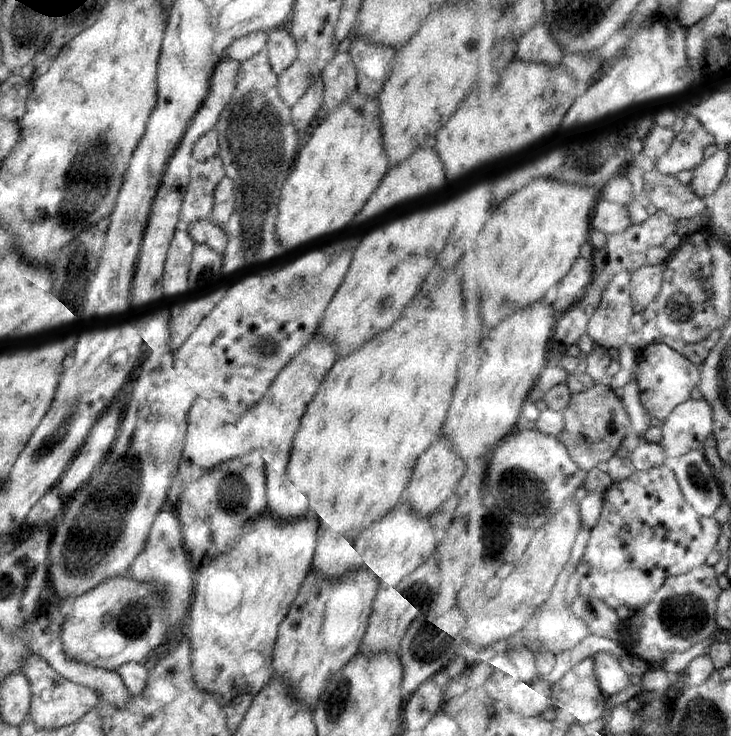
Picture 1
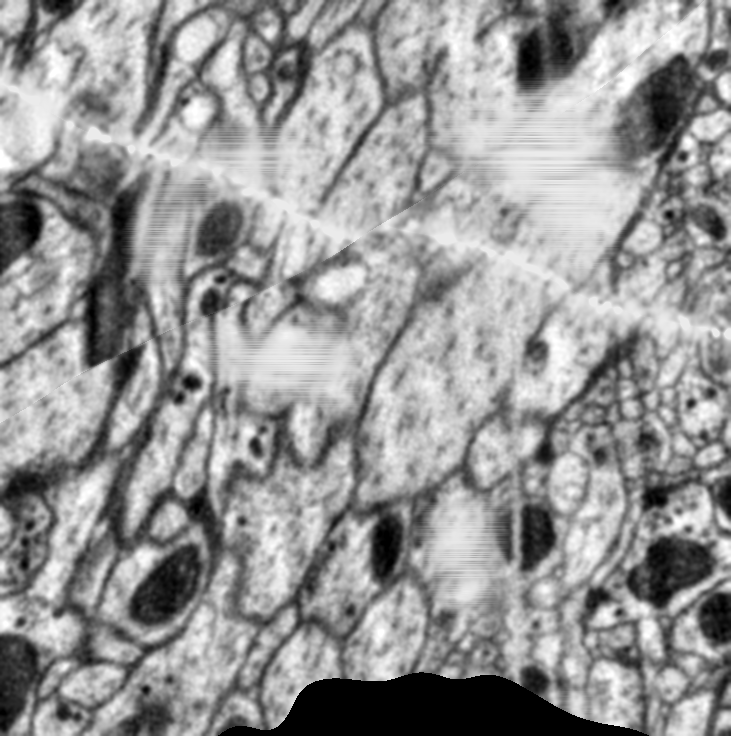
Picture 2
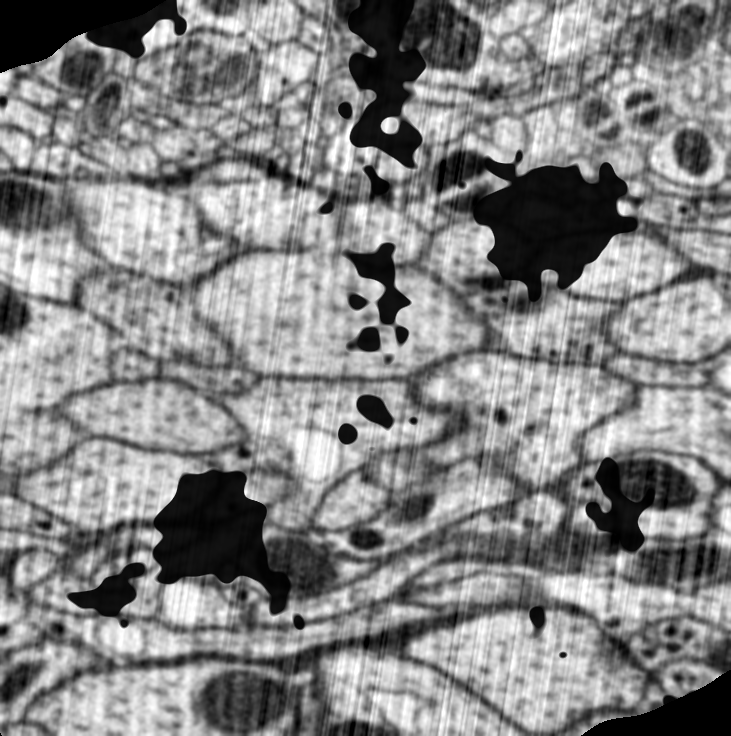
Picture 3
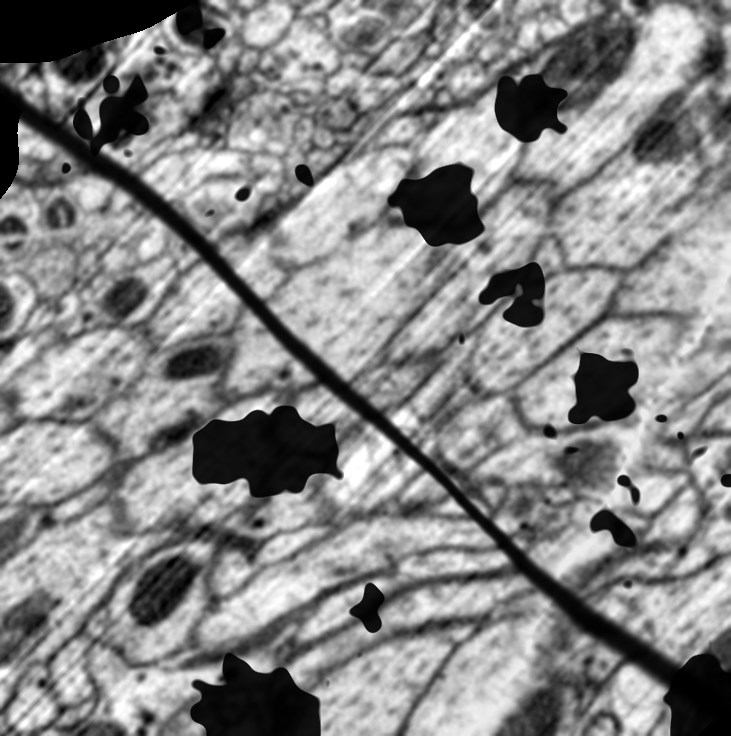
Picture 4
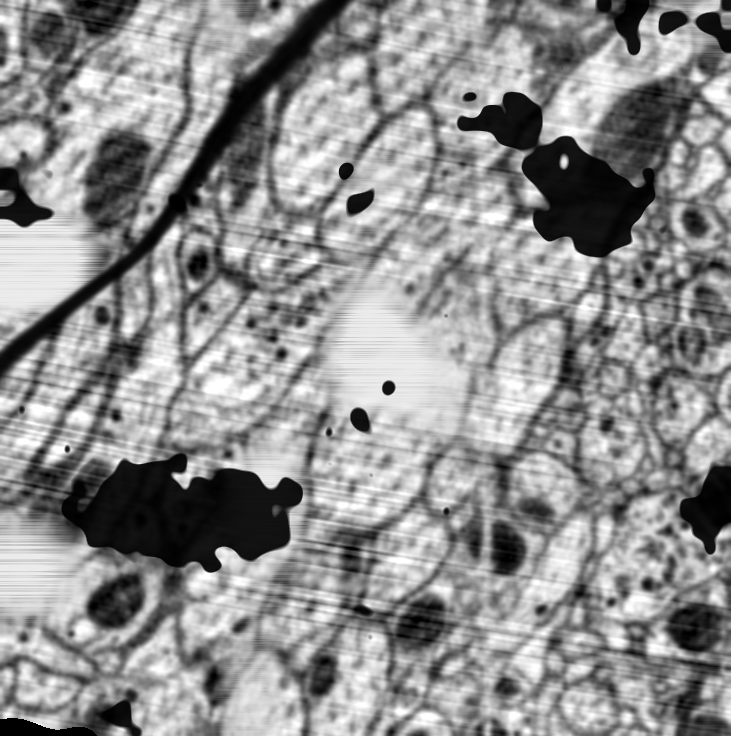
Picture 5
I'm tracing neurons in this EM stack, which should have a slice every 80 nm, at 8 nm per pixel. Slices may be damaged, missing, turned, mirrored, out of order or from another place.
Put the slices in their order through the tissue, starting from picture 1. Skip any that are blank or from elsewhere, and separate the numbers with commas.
1, 5, 4, 2, 3

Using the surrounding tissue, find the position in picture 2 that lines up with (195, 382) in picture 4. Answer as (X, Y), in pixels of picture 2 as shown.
(364, 553)

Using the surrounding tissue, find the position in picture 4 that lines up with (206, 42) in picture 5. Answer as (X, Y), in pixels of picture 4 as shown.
(696, 559)

